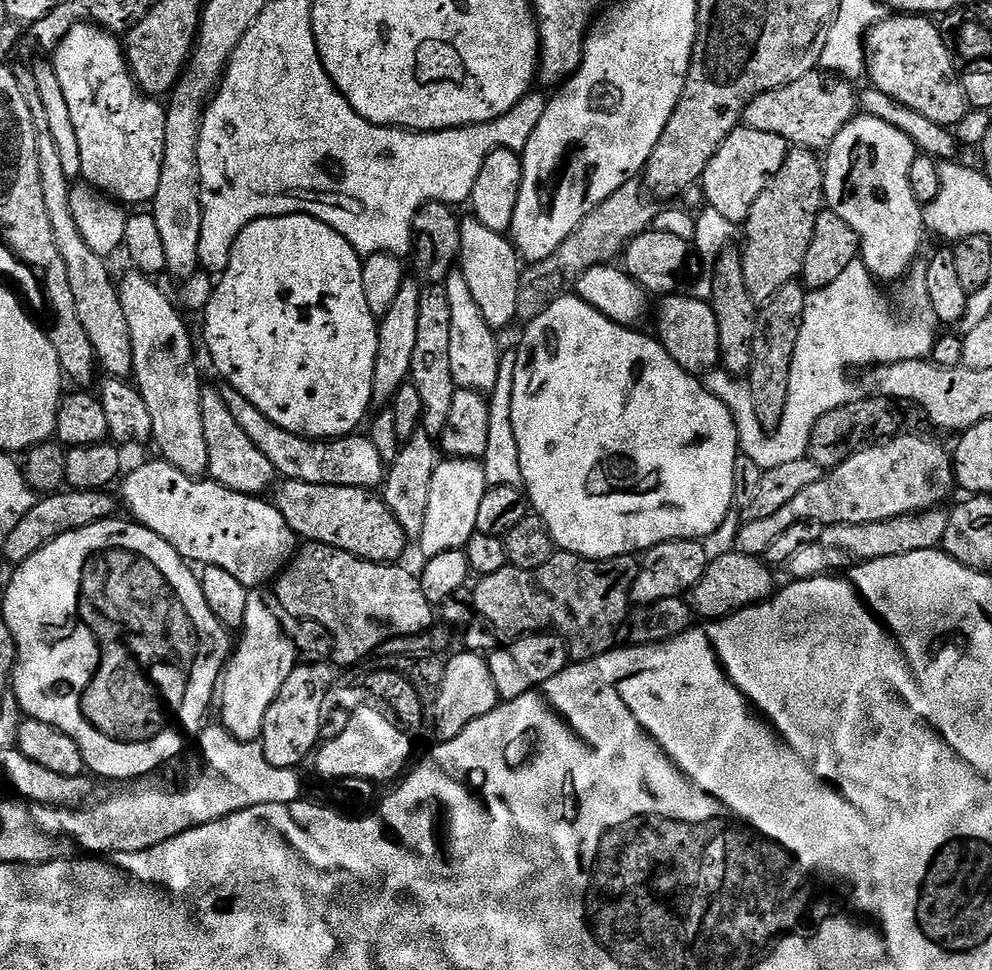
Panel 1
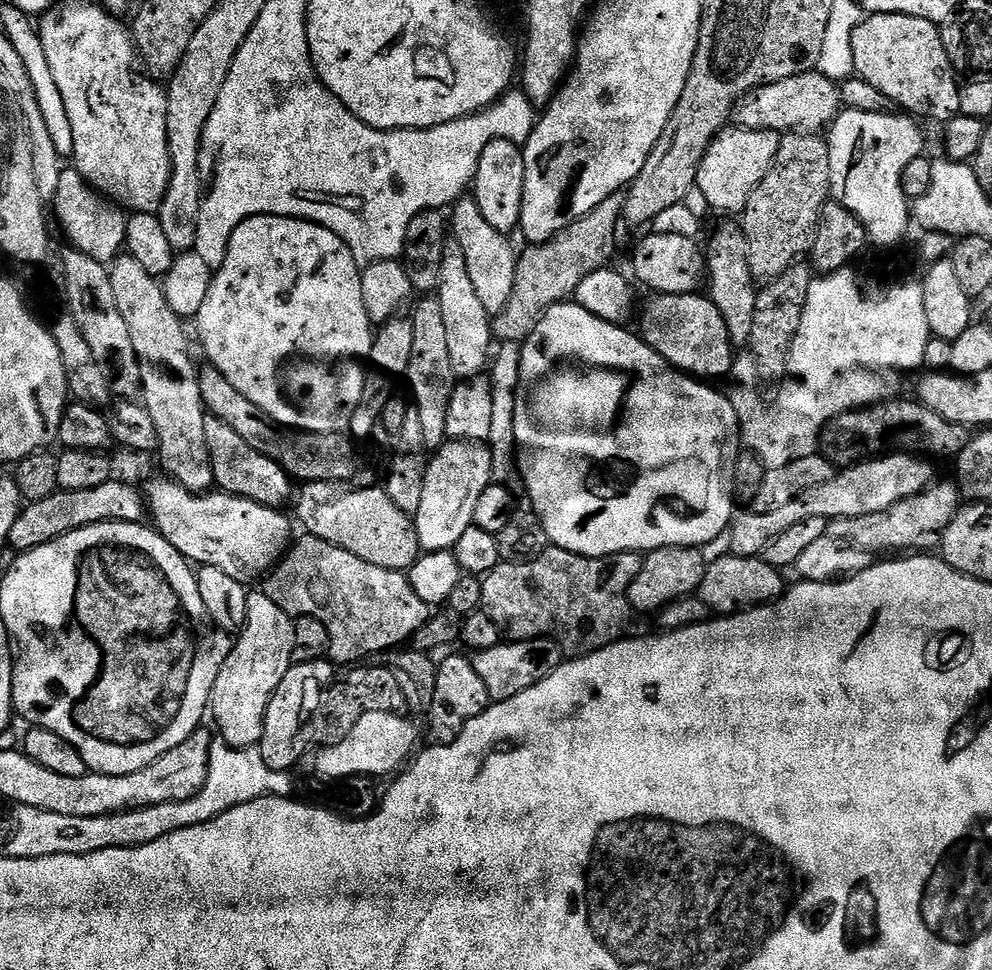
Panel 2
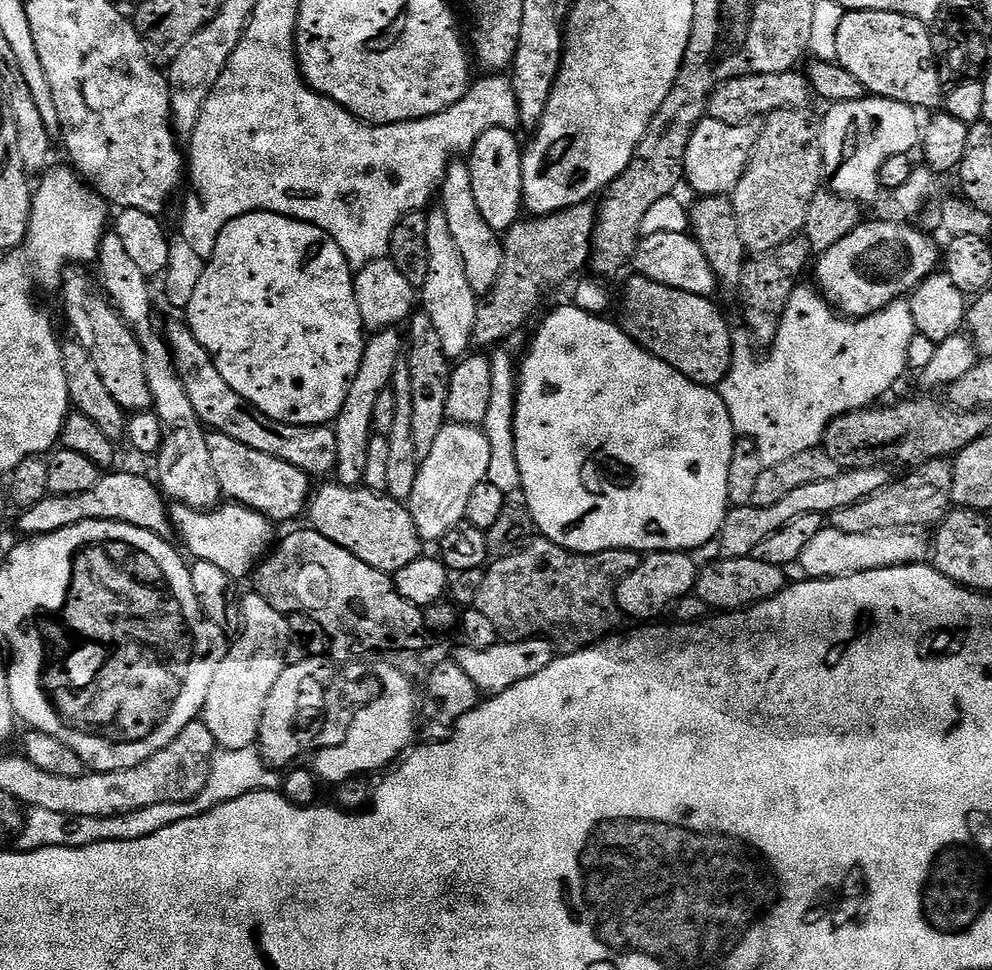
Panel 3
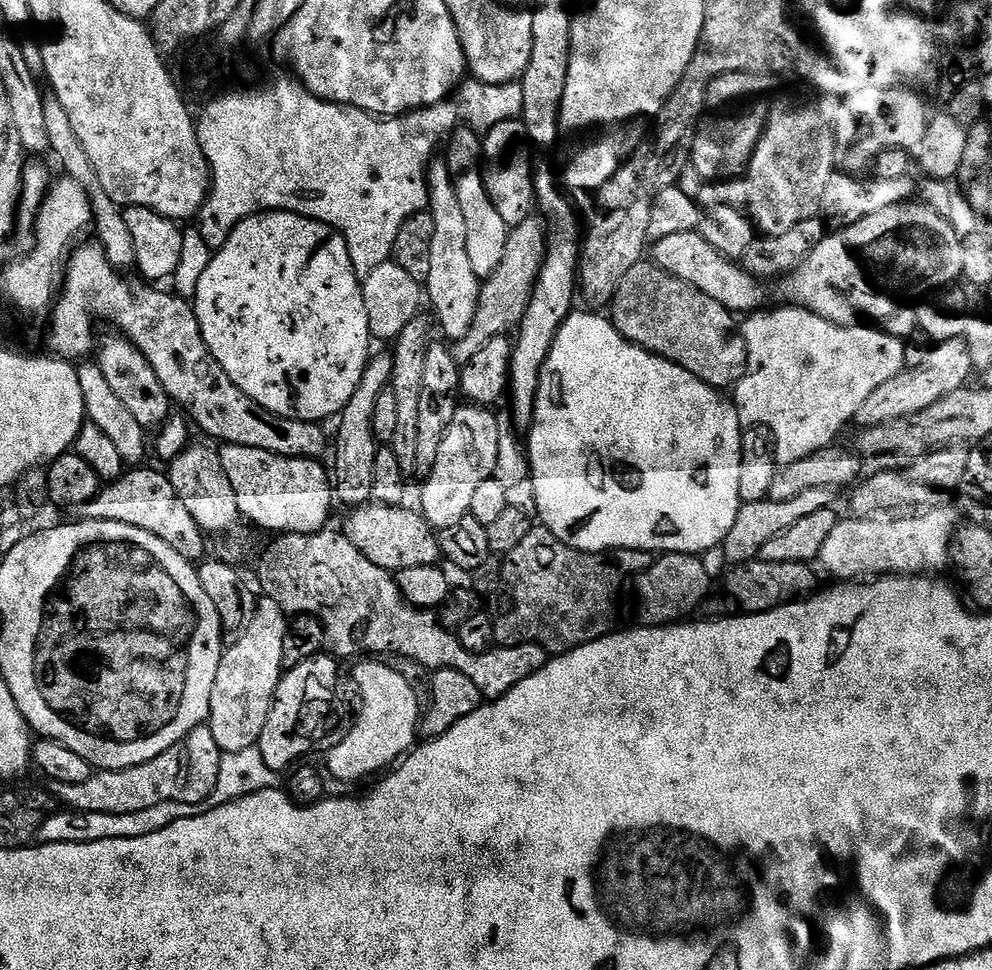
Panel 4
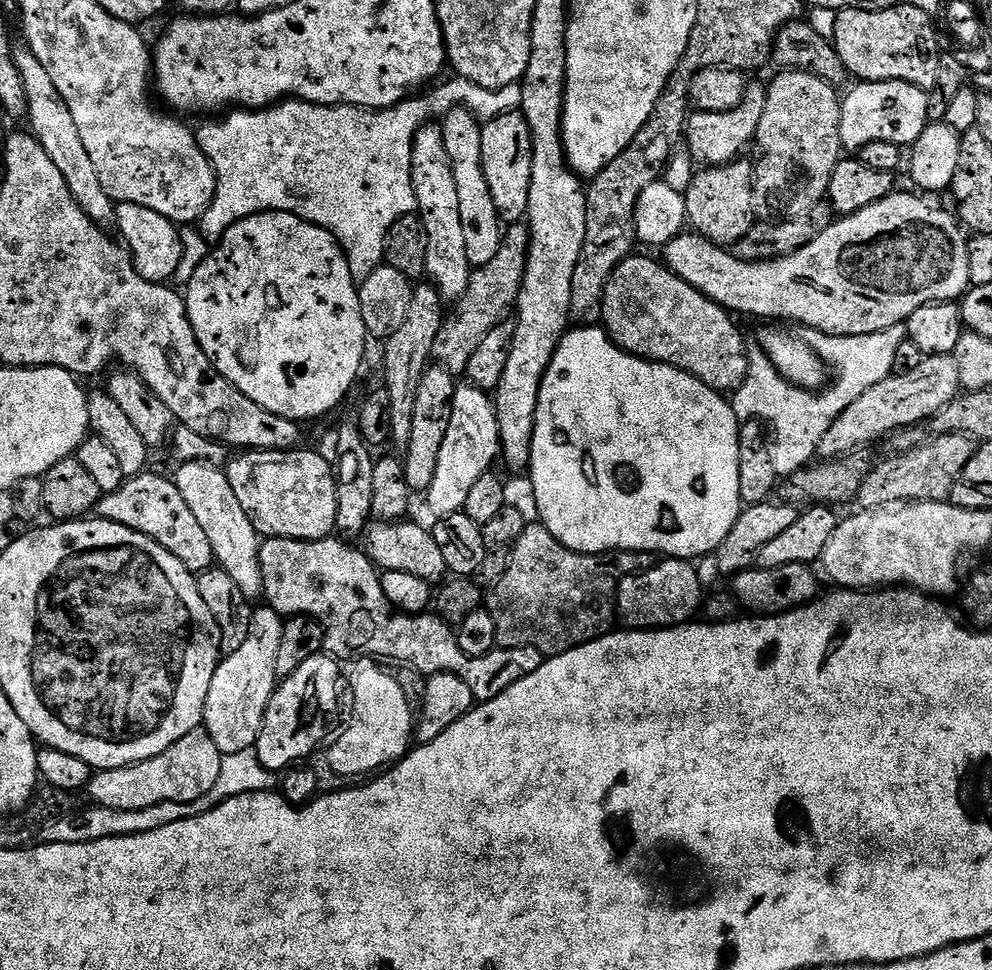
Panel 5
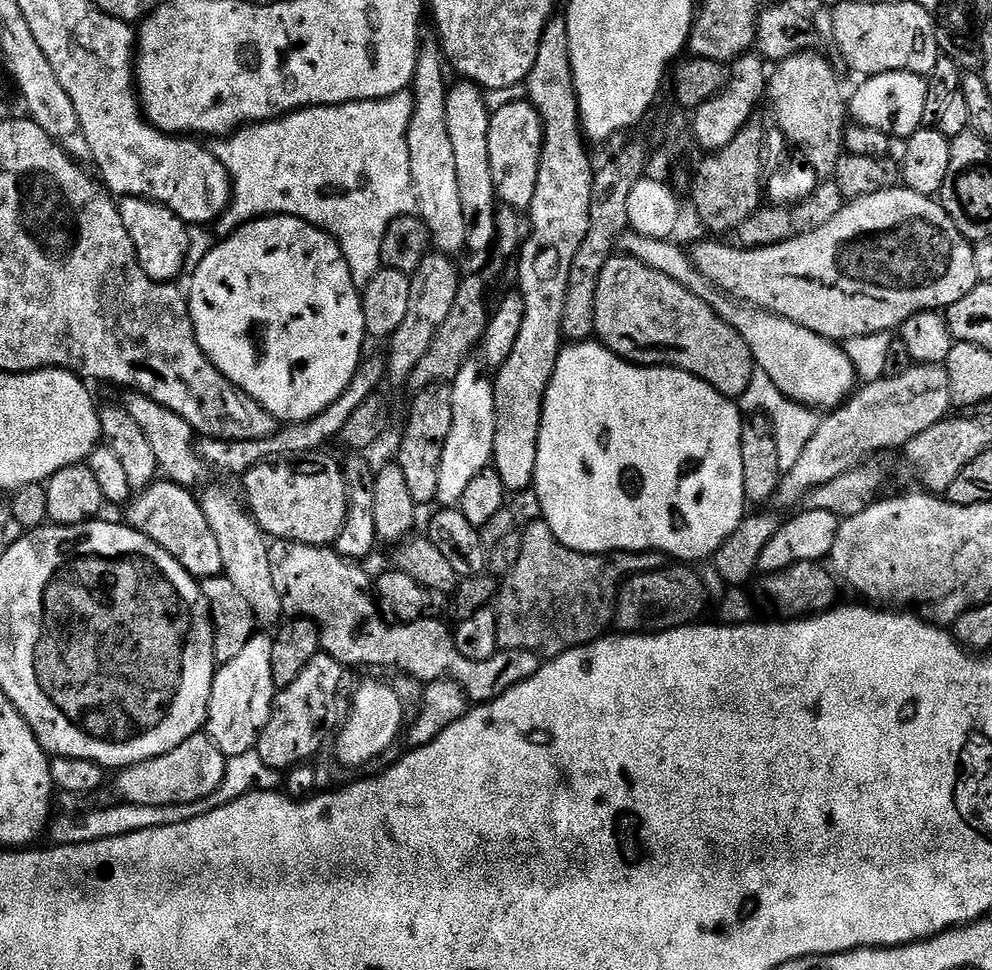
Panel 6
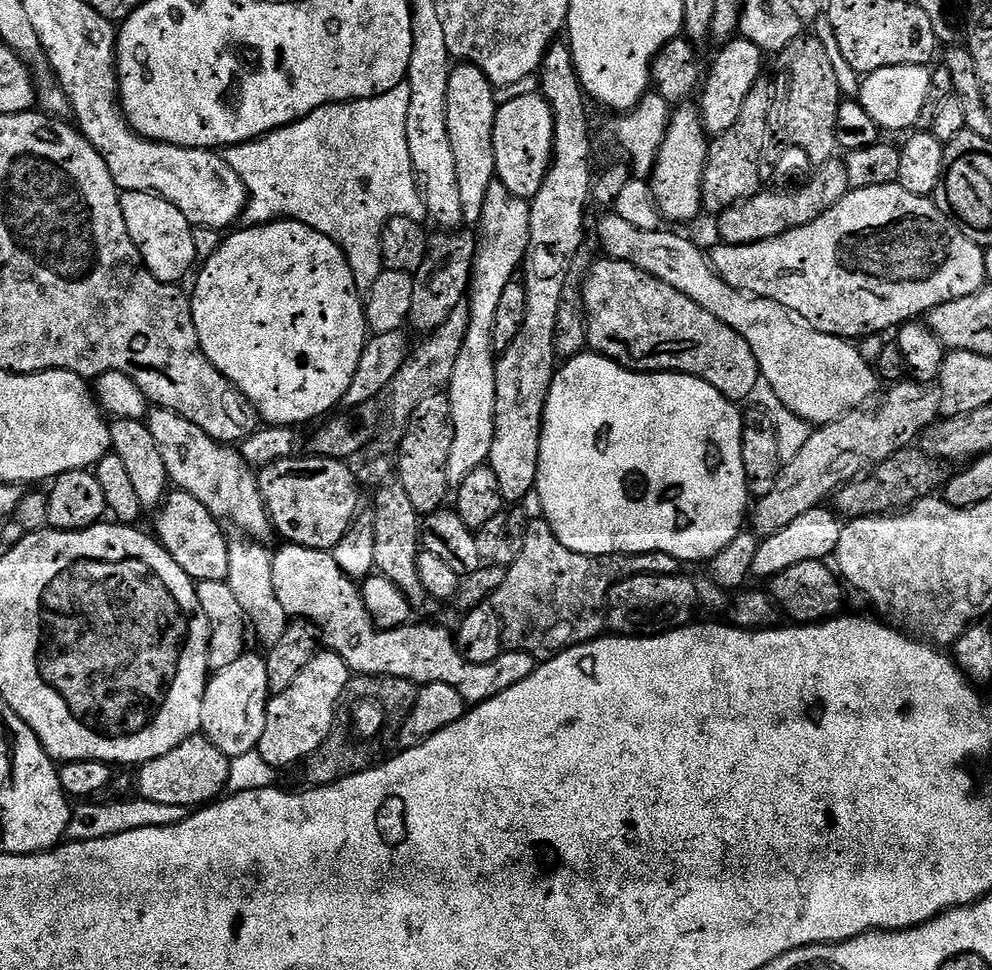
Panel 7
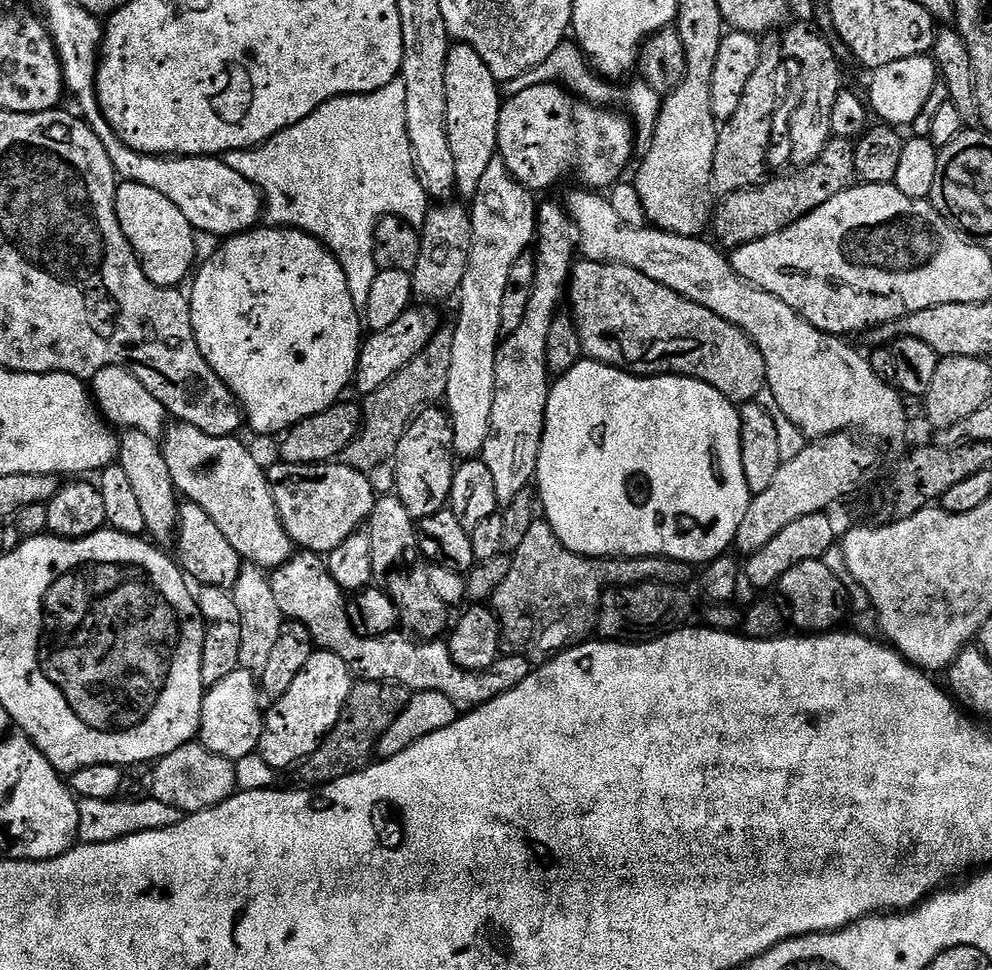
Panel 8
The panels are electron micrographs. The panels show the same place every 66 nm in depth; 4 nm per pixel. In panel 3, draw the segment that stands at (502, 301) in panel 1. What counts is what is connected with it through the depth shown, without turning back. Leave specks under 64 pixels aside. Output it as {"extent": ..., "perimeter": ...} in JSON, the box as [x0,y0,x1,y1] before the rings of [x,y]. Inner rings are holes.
{"extent":[442,162,506,290],"perimeter":[[[464,162],[453,163],[444,179],[442,210],[448,215],[452,236],[456,239],[456,249],[464,260],[464,273],[468,276],[468,281],[477,290],[490,290],[495,286],[500,273],[504,271],[506,248],[501,237],[488,225],[486,218],[482,218],[482,214],[478,210],[478,202],[474,198],[472,189],[471,167],[467,163],[460,163]]]}

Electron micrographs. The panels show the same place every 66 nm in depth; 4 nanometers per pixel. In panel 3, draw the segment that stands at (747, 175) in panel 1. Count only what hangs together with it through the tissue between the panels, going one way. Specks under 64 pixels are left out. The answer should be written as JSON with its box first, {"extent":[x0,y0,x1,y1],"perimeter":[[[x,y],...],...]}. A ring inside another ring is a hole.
{"extent":[684,118,757,197],"perimeter":[[[711,118],[701,120],[688,143],[684,159],[686,184],[701,197],[727,197],[740,184],[740,180],[752,163],[752,153],[756,150],[757,129],[748,124],[727,124]]]}

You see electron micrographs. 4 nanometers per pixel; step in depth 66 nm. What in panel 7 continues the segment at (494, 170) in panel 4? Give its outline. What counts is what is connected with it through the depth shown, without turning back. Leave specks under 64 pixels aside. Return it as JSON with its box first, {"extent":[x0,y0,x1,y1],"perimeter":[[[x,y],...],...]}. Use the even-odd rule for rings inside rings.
{"extent":[494,91,554,201],"perimeter":[[[539,91],[522,94],[513,100],[504,100],[496,109],[494,118],[494,162],[496,180],[512,196],[532,201],[552,164],[554,116],[552,108]]]}

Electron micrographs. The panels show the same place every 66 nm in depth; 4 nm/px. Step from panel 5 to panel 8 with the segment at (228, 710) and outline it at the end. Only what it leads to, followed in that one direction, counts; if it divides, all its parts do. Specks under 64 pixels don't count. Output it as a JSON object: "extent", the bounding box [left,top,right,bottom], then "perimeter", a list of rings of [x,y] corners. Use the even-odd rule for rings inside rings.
{"extent":[199,667,265,762],"perimeter":[[[239,667],[226,674],[222,682],[211,685],[205,691],[200,715],[199,743],[205,744],[214,754],[222,754],[222,758],[243,762],[259,749],[260,739],[264,733],[265,713],[260,712],[262,689],[257,677],[246,669]]]}

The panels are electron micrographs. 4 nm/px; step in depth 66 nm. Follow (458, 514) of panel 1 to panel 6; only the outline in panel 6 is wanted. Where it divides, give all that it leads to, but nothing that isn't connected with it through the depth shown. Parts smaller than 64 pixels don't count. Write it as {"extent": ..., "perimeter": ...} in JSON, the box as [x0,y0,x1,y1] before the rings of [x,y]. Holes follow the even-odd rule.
{"extent":[435,362,496,506],"perimeter":[[[469,362],[458,370],[450,382],[454,422],[450,426],[450,438],[442,450],[442,466],[438,470],[438,494],[435,503],[440,506],[459,505],[462,493],[470,481],[492,463],[494,430],[496,429],[496,407],[494,406],[493,381],[483,376],[481,365]]]}

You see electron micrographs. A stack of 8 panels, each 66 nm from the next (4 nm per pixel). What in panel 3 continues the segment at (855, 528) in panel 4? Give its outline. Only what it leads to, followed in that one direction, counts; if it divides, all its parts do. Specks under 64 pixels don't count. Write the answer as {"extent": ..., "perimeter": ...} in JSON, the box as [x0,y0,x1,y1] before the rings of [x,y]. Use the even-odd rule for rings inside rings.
{"extent":[798,526,930,580],"perimeter":[[[826,526],[810,541],[806,550],[802,550],[798,564],[804,567],[803,575],[814,580],[828,580],[831,576],[849,576],[903,564],[923,564],[930,556],[930,540],[922,533],[920,530],[843,532]]]}

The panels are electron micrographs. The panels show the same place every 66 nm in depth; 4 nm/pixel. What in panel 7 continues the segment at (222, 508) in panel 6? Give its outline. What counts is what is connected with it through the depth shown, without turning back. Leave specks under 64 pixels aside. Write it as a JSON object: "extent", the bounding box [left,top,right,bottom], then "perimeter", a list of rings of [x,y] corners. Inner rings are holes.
{"extent":[228,534,290,649],"perimeter":[[[236,534],[228,541],[228,579],[230,590],[234,590],[234,598],[238,598],[238,606],[242,606],[244,618],[249,629],[256,631],[258,639],[264,643],[265,649],[274,646],[282,634],[286,634],[286,626],[290,617],[282,608],[274,592],[271,564],[273,553],[264,549],[259,540],[253,540],[243,534]]]}

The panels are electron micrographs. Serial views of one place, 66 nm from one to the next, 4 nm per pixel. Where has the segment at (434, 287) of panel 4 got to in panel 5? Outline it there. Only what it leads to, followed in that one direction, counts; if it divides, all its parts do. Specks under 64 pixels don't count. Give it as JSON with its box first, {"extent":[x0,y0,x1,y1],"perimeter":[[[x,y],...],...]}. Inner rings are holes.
{"extent":[412,122,470,301],"perimeter":[[[429,122],[416,132],[412,143],[412,185],[416,212],[428,239],[427,275],[433,276],[434,286],[445,301],[459,301],[468,285],[470,265],[466,258],[466,238],[462,235],[462,214],[458,214],[458,186],[454,183],[454,170],[450,154],[446,154],[446,142],[442,142],[439,123]]]}

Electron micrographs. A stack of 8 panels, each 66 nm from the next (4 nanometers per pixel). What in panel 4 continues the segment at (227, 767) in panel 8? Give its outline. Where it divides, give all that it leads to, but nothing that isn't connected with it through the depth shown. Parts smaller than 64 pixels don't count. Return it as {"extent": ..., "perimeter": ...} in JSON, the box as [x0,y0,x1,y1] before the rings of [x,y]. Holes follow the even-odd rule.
{"extent":[50,723,221,814],"perimeter":[[[202,723],[150,762],[122,770],[96,770],[86,782],[52,784],[50,792],[65,809],[94,814],[138,814],[138,810],[150,810],[158,802],[203,805],[218,782],[221,766],[218,742],[214,742],[207,723]]]}

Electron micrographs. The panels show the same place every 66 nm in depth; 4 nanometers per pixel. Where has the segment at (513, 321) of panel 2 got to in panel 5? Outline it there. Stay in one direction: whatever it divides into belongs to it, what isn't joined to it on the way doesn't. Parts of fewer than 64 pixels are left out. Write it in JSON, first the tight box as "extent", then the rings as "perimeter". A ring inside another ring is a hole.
{"extent":[432,223,529,374],"perimeter":[[[527,223],[511,225],[503,233],[498,254],[494,254],[490,262],[479,265],[469,275],[466,290],[458,301],[460,309],[456,316],[449,315],[445,319],[434,342],[432,354],[439,367],[453,374],[467,373],[470,354],[478,350],[478,342],[482,342],[482,338],[486,338],[486,334],[490,334],[490,330],[494,330],[494,326],[507,317],[504,316],[507,312],[509,315],[513,311],[516,299],[520,297],[520,283],[524,281],[529,239]]]}

